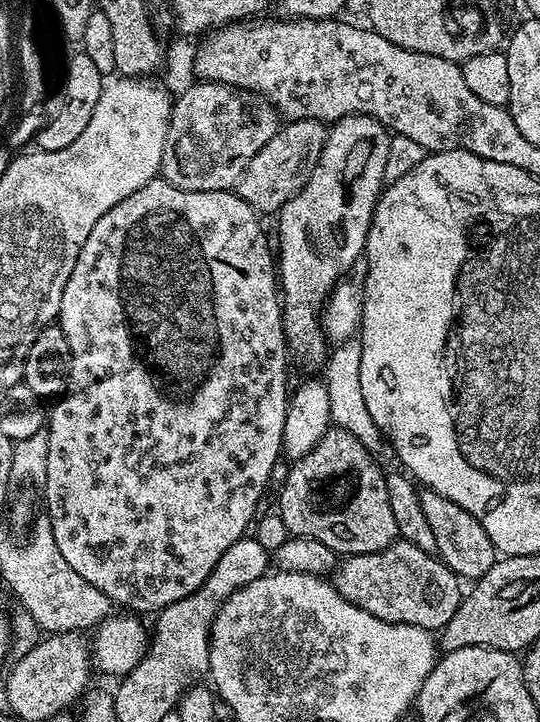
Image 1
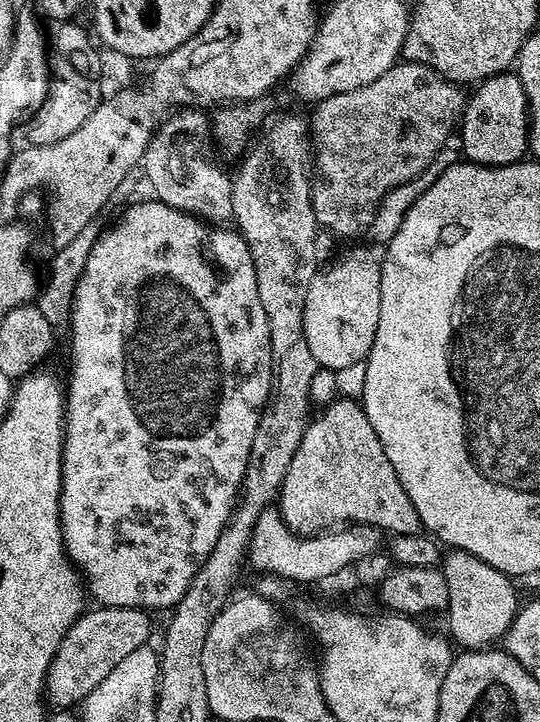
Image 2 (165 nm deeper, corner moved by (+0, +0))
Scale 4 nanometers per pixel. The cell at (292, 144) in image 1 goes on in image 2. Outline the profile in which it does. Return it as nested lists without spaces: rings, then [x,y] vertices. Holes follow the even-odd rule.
[[[397,62],[393,68],[386,70],[382,78],[378,78],[370,86],[362,86],[358,90],[346,90],[346,94],[334,94],[330,98],[319,101],[315,105],[316,113],[310,116],[310,135],[314,145],[314,175],[312,177],[312,205],[314,206],[314,218],[321,229],[330,230],[333,237],[356,236],[359,232],[367,233],[375,217],[379,204],[384,196],[400,187],[404,183],[423,174],[431,166],[432,160],[443,148],[453,139],[458,125],[464,115],[464,105],[466,103],[466,92],[459,84],[453,84],[444,76],[439,76],[430,66],[421,64],[409,64],[407,62]]]

